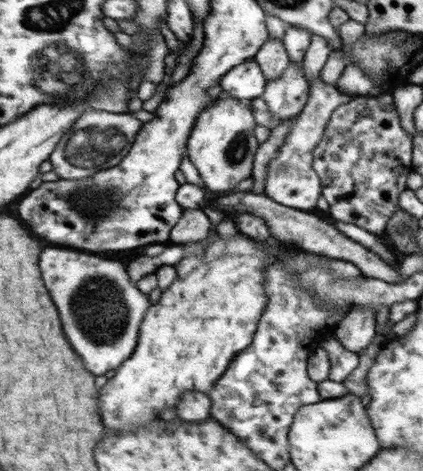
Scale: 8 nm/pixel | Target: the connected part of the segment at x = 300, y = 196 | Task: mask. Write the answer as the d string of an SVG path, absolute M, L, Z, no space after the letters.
M319 77L316 78L309 88L309 100L298 115L294 128L286 136L278 154L268 164L264 194L278 204L301 211L316 208L316 200L320 198L320 192L324 192L324 185L320 184L317 172L312 170L312 148L317 148L318 142L324 138L326 123L332 118L333 112L352 101L352 98L354 96L346 96L338 88L325 84Z

